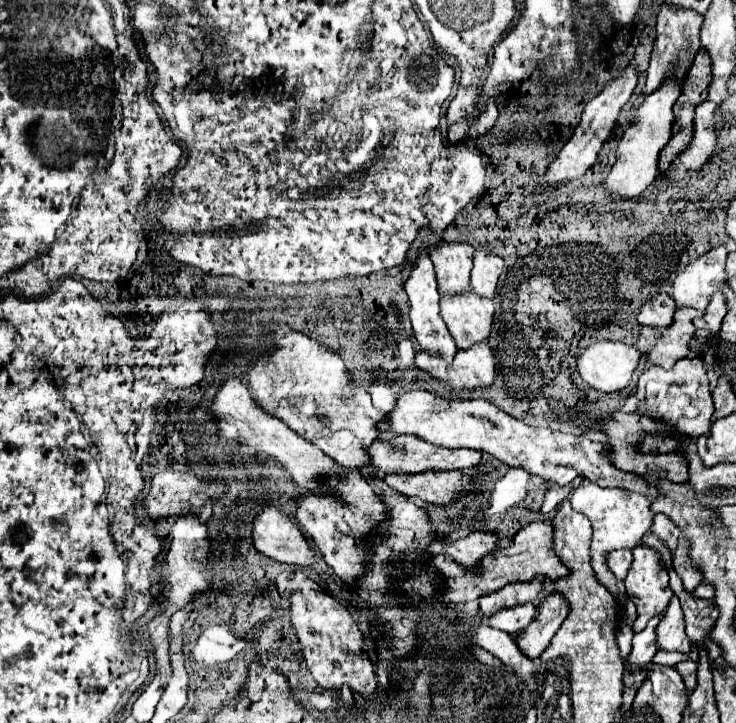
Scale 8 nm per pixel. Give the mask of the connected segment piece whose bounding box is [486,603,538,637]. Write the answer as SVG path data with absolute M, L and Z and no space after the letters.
M530 603L530 605L518 605L518 609L502 609L502 613L496 613L486 623L500 629L500 631L506 631L512 637L516 637L536 617L538 617L538 605Z

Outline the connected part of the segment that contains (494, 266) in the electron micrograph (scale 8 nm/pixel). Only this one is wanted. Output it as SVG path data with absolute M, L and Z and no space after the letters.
M478 249L474 255L474 269L472 269L472 291L480 297L494 297L498 277L504 269L504 261L484 249Z

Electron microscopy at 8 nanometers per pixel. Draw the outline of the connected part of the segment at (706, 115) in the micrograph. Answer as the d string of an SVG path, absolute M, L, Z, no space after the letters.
M704 101L698 105L698 113L694 119L694 141L690 143L690 149L686 149L678 157L678 165L686 171L698 173L706 161L716 151L716 105L710 101Z

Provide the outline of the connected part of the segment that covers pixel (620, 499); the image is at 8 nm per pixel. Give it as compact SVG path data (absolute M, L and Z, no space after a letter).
M584 481L578 489L574 489L572 493L572 509L586 515L592 523L594 535L592 535L592 547L590 547L590 555L592 555L592 567L594 573L598 577L598 581L602 581L602 585L606 585L610 589L610 593L614 593L614 597L618 599L618 603L622 605L626 601L626 591L624 591L624 583L618 581L608 565L606 565L606 555L612 549L634 549L636 543L644 537L644 533L648 533L654 513L650 509L650 499L642 497L638 493L630 493L626 489L602 489L590 481Z

